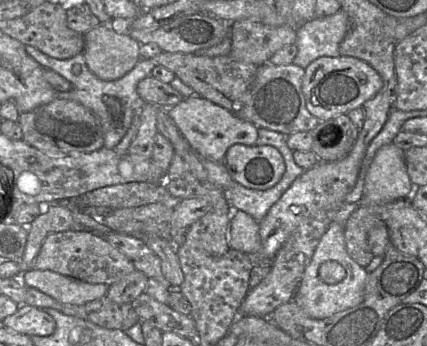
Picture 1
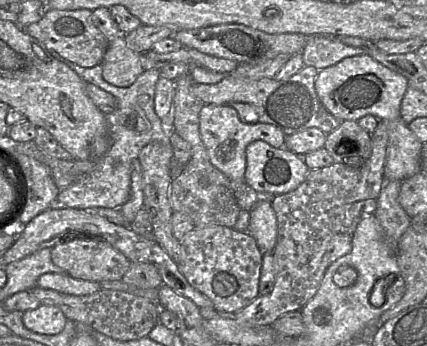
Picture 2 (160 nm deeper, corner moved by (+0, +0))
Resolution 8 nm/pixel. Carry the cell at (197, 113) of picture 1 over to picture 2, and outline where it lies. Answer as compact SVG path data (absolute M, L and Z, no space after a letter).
M205 104L199 114L199 132L211 163L230 180L245 181L246 148L254 141L260 140L275 148L285 148L286 135L276 126L267 123L248 124L240 120L238 112L231 106Z

